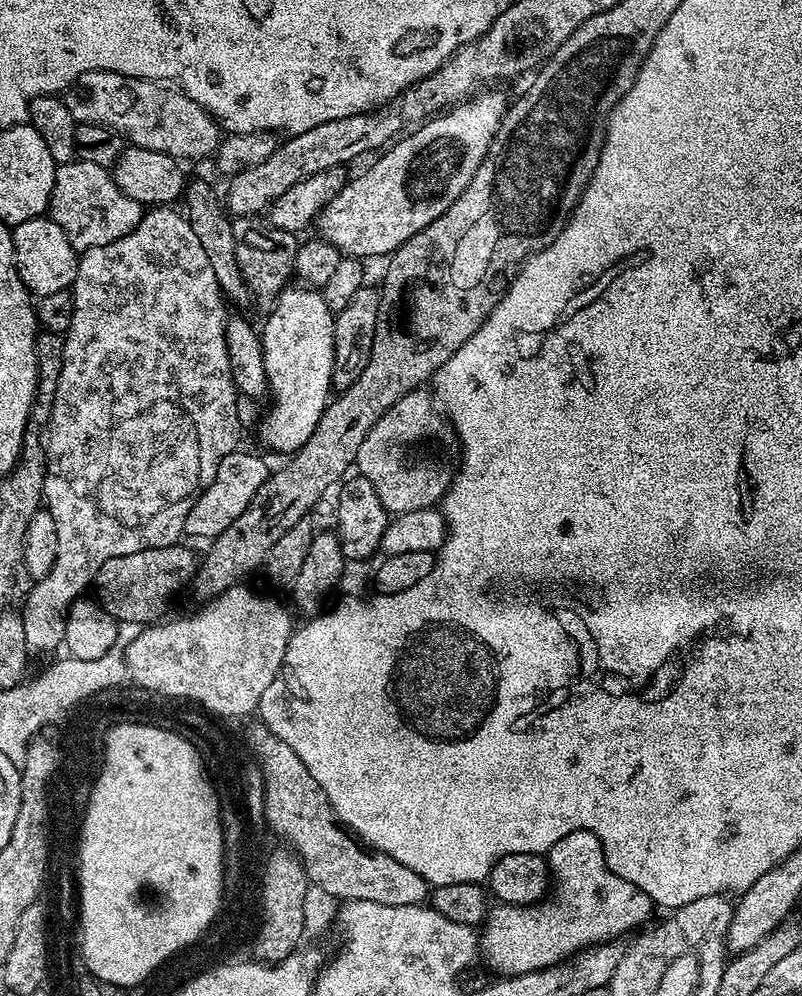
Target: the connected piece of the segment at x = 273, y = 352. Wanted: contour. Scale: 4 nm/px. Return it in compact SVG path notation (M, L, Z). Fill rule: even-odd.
M289 286L276 301L276 307L267 313L268 320L262 327L264 341L264 361L266 362L266 378L272 405L268 413L260 420L260 440L272 452L291 454L314 434L314 426L318 426L318 418L322 418L328 401L333 395L332 371L334 370L334 314L326 306L323 291L315 287Z

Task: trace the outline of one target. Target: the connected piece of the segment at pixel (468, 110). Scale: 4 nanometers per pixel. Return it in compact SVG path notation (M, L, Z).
M484 92L481 96L475 96L467 102L449 107L443 114L435 115L423 121L415 130L401 135L387 151L380 154L385 156L375 157L377 160L365 176L353 175L348 184L342 186L338 198L333 198L316 217L314 228L319 238L332 243L344 256L384 258L402 247L414 234L430 226L434 218L446 214L446 210L450 210L450 206L454 206L456 199L464 193L466 186L470 186L470 178L478 174L478 166L482 166L506 111L506 99L500 92Z

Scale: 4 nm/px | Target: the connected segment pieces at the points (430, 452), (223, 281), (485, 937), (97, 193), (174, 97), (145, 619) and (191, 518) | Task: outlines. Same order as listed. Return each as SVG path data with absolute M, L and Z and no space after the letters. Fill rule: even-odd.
M417 390L394 402L394 406L390 406L390 410L386 410L386 414L374 422L356 455L355 467L359 475L365 476L370 486L374 486L378 498L382 498L382 506L389 514L417 512L439 505L452 485L454 465L458 460L456 429L438 407L437 401L429 393L428 396L424 390Z
M189 179L182 204L188 207L186 215L190 222L190 230L194 230L194 235L198 237L198 242L206 253L206 259L214 270L214 278L218 278L218 286L224 298L231 303L233 300L240 308L251 305L253 298L246 286L246 278L242 278L242 270L238 270L238 258L234 254L233 217L226 211L221 197L220 200L216 197L215 190L206 181Z
M571 832L566 834L546 853L546 863L550 873L551 892L545 906L496 906L484 919L482 931L478 936L478 952L497 973L500 978L521 976L527 972L537 972L555 964L563 964L569 958L583 953L585 950L609 942L619 941L627 932L635 933L652 916L654 905L652 899L634 886L634 882L626 882L626 878L618 878L606 866L606 858L602 850L602 842L589 832Z
M79 158L57 167L54 190L48 199L48 212L50 219L62 226L66 238L70 238L70 246L74 246L77 253L106 246L130 234L130 230L134 230L144 217L145 211L145 205L134 202L134 198L126 198L126 194L118 190L109 169Z
M87 72L78 77L68 91L63 93L64 104L77 124L101 124L121 133L131 147L158 150L167 156L175 156L181 162L200 160L217 151L222 139L222 129L216 119L194 98L179 88L158 80L143 80L141 76L123 76L117 72Z
M177 542L161 548L138 550L138 554L122 554L110 558L110 562L102 562L94 581L95 599L118 622L147 626L159 621L168 603L196 578L198 556L182 545Z
M237 450L226 454L226 458L218 462L218 474L214 474L214 482L210 482L210 486L202 490L194 506L190 506L190 514L186 514L184 536L201 536L204 542L208 542L222 534L222 530L233 524L244 513L246 506L254 502L254 494L258 494L260 487L268 481L269 475L270 467L268 468L267 462L252 452Z

